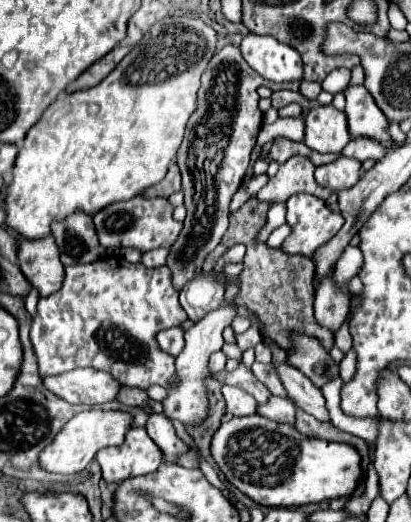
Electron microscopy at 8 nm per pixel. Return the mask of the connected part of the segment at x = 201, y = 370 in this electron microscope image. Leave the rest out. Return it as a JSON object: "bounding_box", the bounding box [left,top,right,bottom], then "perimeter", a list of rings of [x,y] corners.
{"bounding_box":[162,261,244,425],"perimeter":[[[242,261],[238,263],[228,263],[224,269],[224,305],[210,311],[204,319],[200,319],[192,329],[184,333],[184,351],[176,357],[176,375],[178,375],[178,387],[168,389],[168,397],[162,401],[162,409],[170,419],[178,419],[182,423],[190,425],[200,425],[206,417],[208,409],[208,399],[206,399],[206,387],[204,387],[204,377],[208,377],[208,357],[222,347],[222,329],[232,323],[236,317],[236,293],[240,293],[240,273],[244,271]]]}

